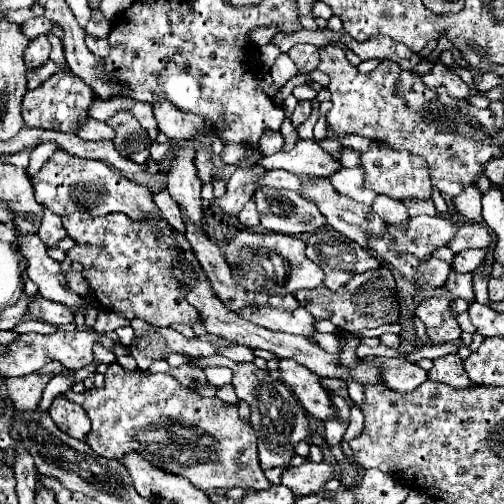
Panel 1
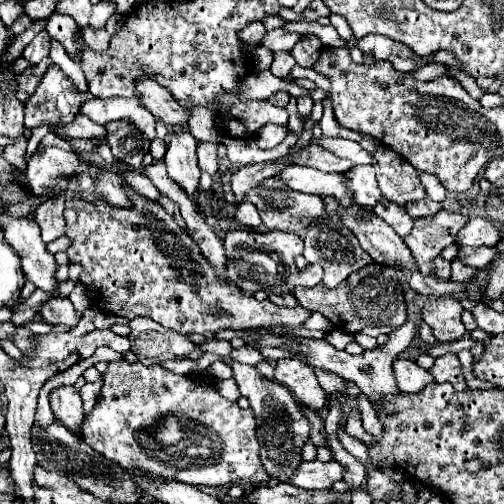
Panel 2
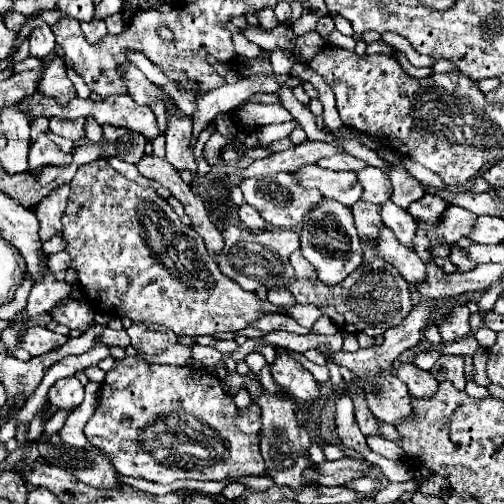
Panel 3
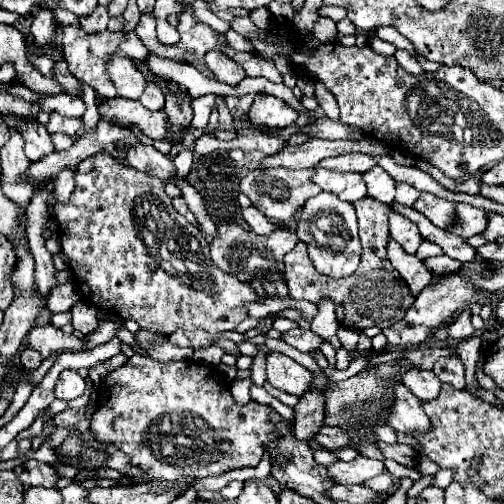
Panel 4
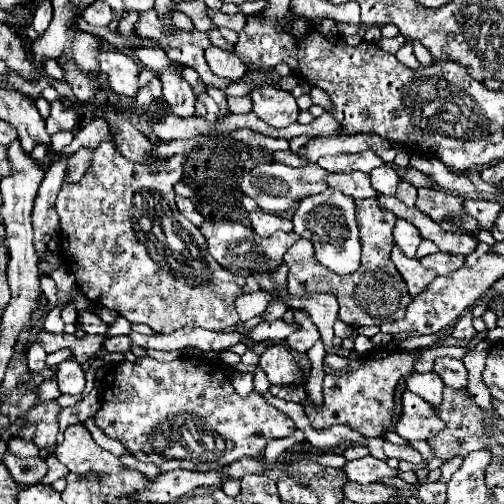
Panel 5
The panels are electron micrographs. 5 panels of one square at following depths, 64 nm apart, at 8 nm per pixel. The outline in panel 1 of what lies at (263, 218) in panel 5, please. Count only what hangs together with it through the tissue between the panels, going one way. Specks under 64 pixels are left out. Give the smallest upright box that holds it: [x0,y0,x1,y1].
[238,200,260,228]

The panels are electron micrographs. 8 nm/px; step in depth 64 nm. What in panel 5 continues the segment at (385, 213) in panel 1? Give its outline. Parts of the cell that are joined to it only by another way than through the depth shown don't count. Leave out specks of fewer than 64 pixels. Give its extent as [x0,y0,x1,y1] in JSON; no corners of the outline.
[394,218,422,258]

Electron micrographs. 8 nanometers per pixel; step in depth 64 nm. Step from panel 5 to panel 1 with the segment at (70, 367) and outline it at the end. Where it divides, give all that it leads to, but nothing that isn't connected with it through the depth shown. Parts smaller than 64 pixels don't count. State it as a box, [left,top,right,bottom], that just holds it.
[48,396,90,442]

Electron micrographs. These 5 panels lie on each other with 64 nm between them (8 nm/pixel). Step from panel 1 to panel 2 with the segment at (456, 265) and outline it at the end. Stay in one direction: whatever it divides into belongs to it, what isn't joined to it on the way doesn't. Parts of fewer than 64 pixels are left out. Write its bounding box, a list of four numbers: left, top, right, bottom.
[458,246,498,270]

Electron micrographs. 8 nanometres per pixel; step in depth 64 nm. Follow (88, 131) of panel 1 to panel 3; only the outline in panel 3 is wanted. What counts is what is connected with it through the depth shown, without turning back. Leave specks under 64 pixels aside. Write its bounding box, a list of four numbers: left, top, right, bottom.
[49,117,86,140]

